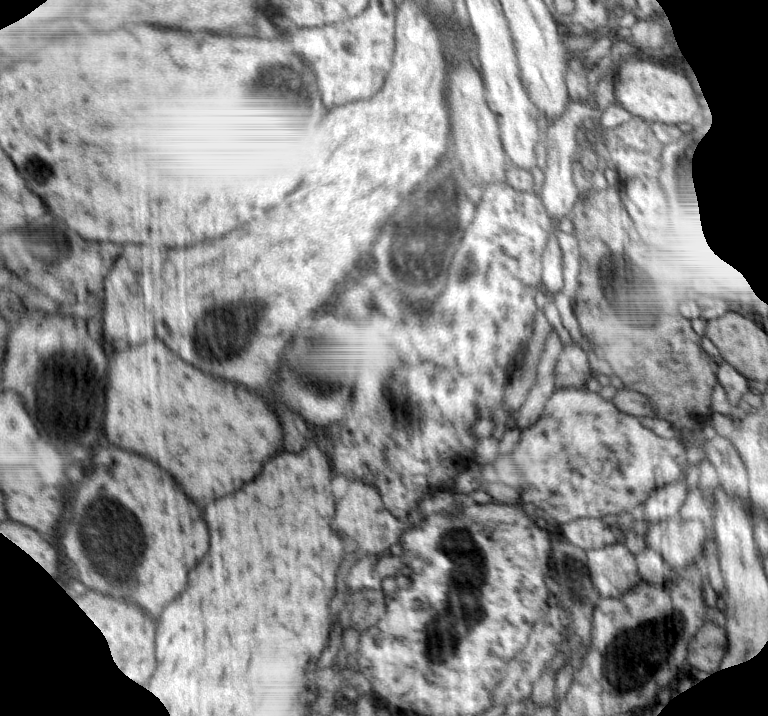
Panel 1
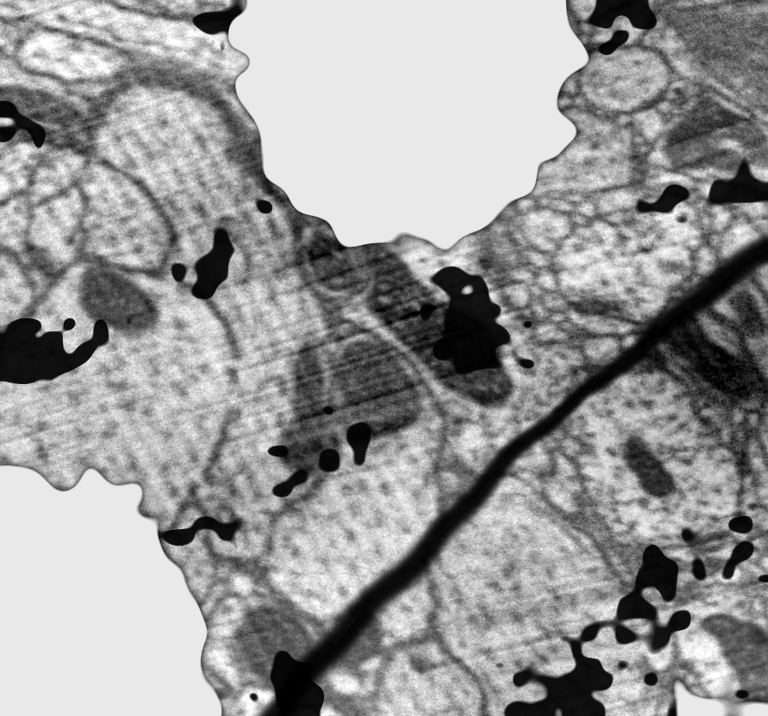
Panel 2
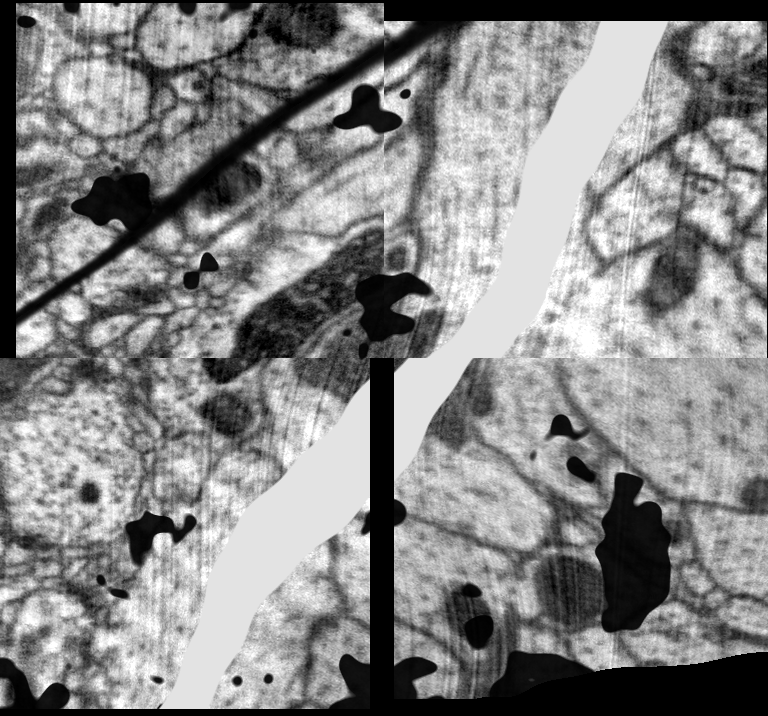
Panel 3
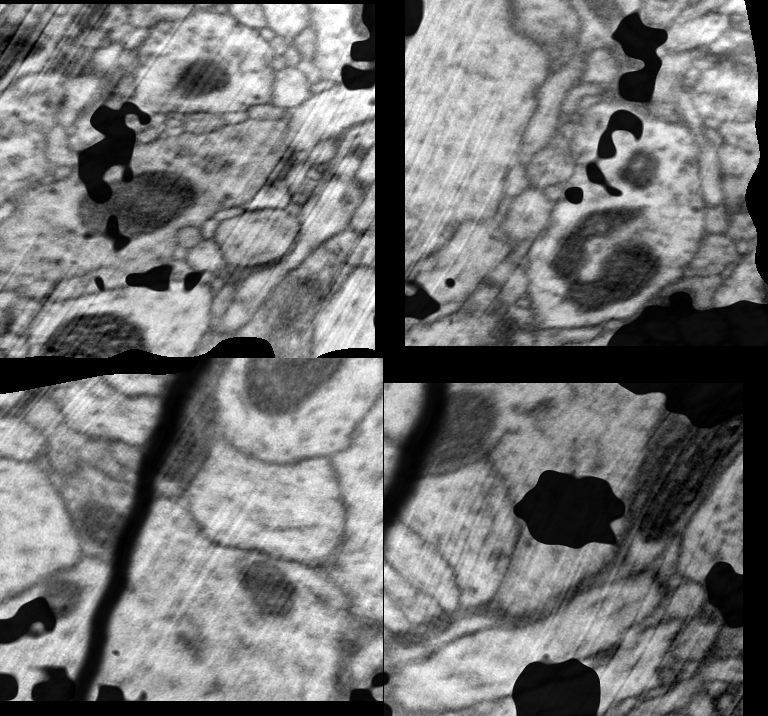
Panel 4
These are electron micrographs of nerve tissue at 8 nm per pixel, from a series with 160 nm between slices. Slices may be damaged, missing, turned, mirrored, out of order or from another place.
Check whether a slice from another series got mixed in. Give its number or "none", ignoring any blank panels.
none

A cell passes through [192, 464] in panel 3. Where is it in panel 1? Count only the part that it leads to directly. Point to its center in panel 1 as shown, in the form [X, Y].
[363, 521]

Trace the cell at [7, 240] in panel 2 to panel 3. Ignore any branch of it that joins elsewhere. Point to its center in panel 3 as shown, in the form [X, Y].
[747, 187]

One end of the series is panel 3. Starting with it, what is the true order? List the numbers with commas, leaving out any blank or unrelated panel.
3, 2, 1, 4

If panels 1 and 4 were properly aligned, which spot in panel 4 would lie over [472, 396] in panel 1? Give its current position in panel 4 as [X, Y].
[84, 51]

